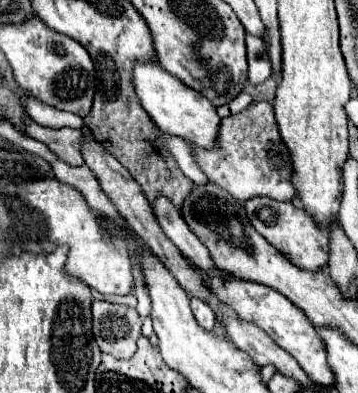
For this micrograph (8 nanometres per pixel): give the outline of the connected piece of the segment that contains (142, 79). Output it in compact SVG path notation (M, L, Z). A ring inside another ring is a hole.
M157 60L133 64L133 88L141 106L157 124L157 128L161 128L167 134L175 134L187 142L193 142L197 146L211 148L211 144L215 142L215 134L221 118L217 116L213 104L203 94L199 94L197 90L191 90L179 78L163 70Z

